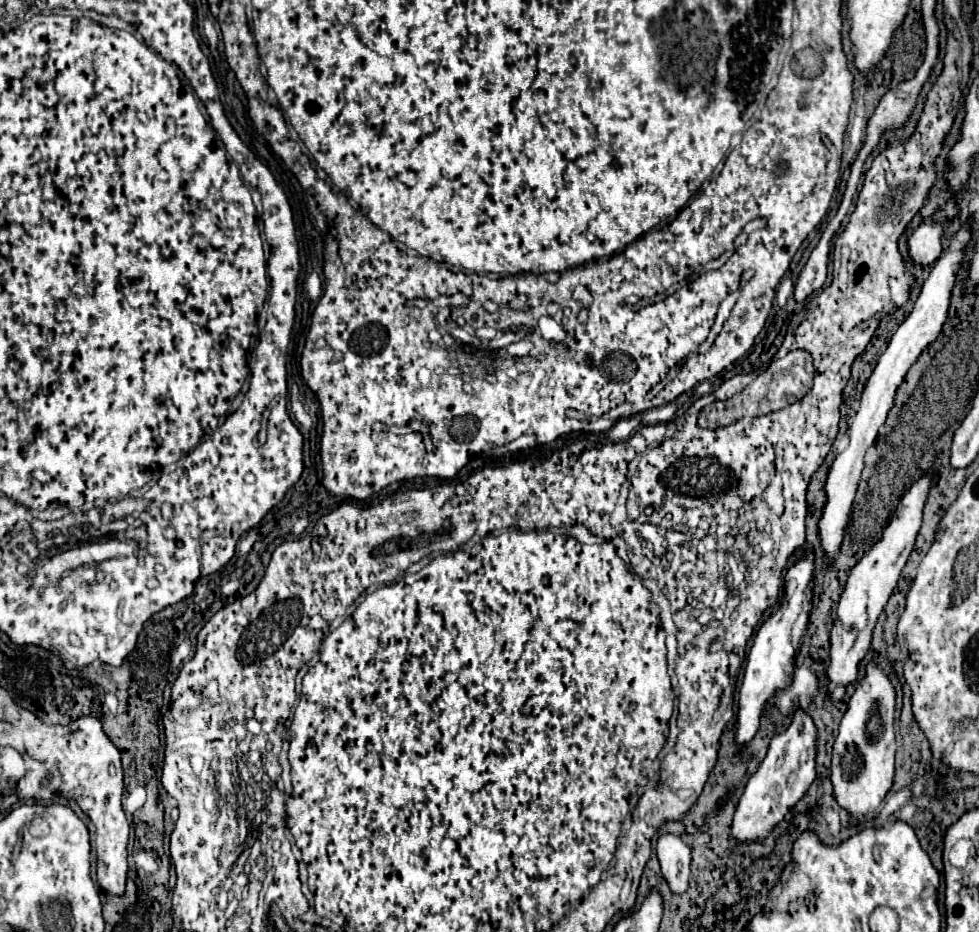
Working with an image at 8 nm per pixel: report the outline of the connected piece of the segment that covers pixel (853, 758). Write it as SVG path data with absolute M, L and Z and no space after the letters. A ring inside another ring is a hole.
M876 663L866 665L866 677L856 685L848 711L842 717L840 733L832 749L832 787L842 809L852 817L874 813L894 783L894 687Z

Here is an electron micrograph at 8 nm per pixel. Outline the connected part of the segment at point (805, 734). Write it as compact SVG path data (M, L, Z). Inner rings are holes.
M796 711L790 727L770 741L766 759L750 777L732 821L732 837L738 845L764 841L774 827L792 811L792 807L806 795L810 783L816 779L816 727L804 711Z

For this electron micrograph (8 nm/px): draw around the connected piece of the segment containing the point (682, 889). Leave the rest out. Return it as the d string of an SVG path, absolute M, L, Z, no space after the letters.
M666 833L658 839L656 855L670 891L676 895L686 893L690 879L690 847L680 837Z

